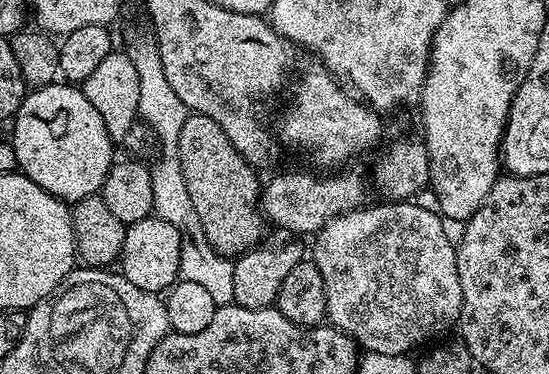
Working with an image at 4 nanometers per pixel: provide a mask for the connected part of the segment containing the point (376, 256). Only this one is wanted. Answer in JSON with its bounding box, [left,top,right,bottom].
[310,200,462,355]

